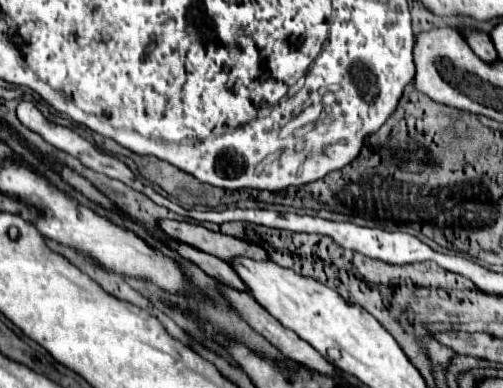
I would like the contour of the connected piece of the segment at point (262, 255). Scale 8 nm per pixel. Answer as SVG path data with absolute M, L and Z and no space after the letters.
M160 219L158 227L162 229L162 233L166 233L172 239L180 239L182 243L188 243L204 253L216 255L224 261L234 259L236 255L244 255L244 257L252 257L256 261L260 259L268 259L266 251L260 245L224 235L224 233L214 233L202 225L190 223L190 221L174 221L174 219Z

